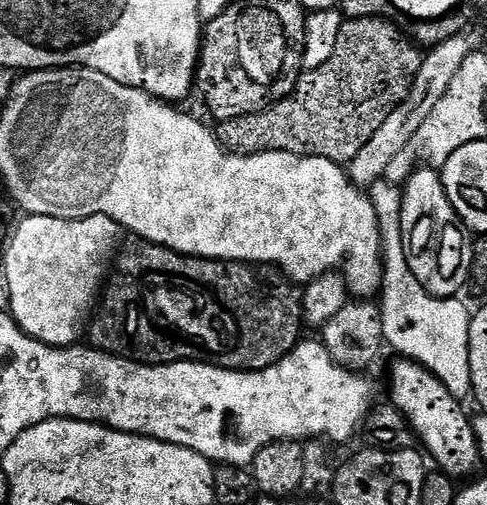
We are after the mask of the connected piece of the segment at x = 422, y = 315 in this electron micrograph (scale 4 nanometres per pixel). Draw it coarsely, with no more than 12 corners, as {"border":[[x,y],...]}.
{"border":[[368,187],[381,227],[389,346],[471,394],[471,310],[410,271],[403,188]]}

